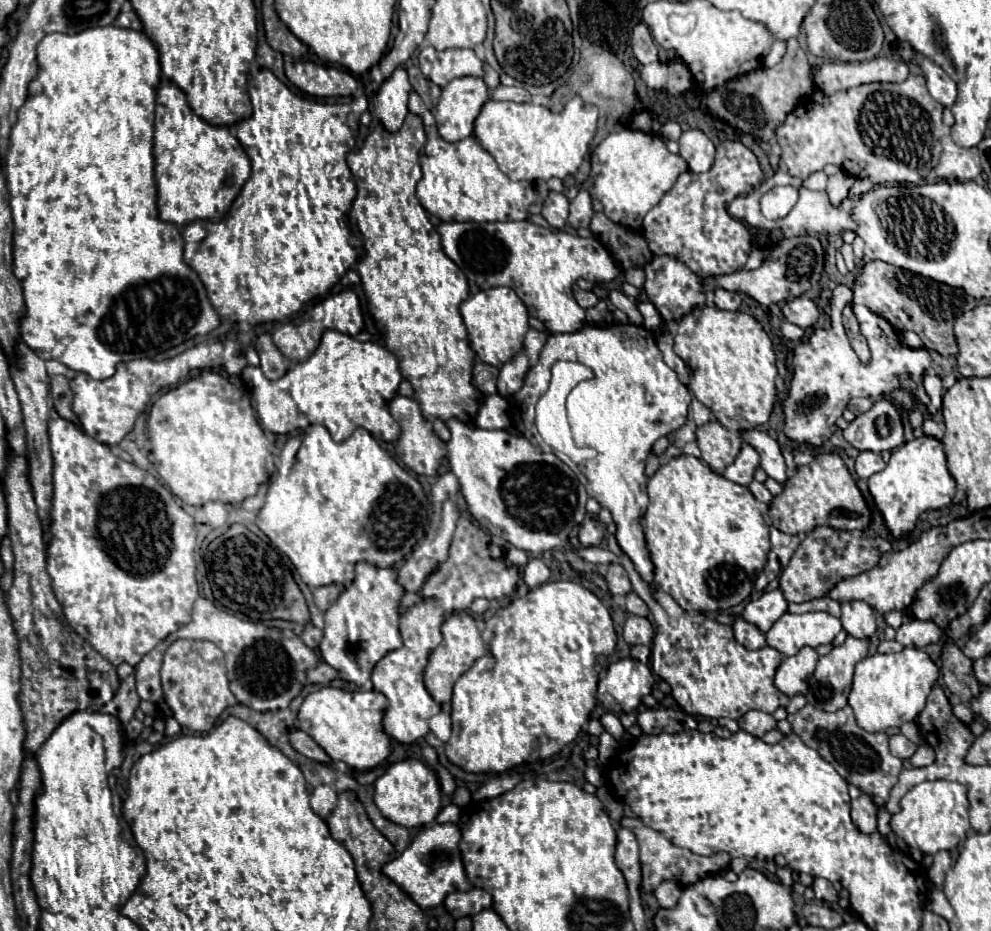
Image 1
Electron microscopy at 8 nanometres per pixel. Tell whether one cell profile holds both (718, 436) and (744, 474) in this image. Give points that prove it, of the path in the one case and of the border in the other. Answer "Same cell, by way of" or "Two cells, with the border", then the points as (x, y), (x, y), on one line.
Two cells, with the border (722, 473), (726, 467), (732, 465), (736, 460), (737, 454), (740, 454), (742, 445), (745, 442)

